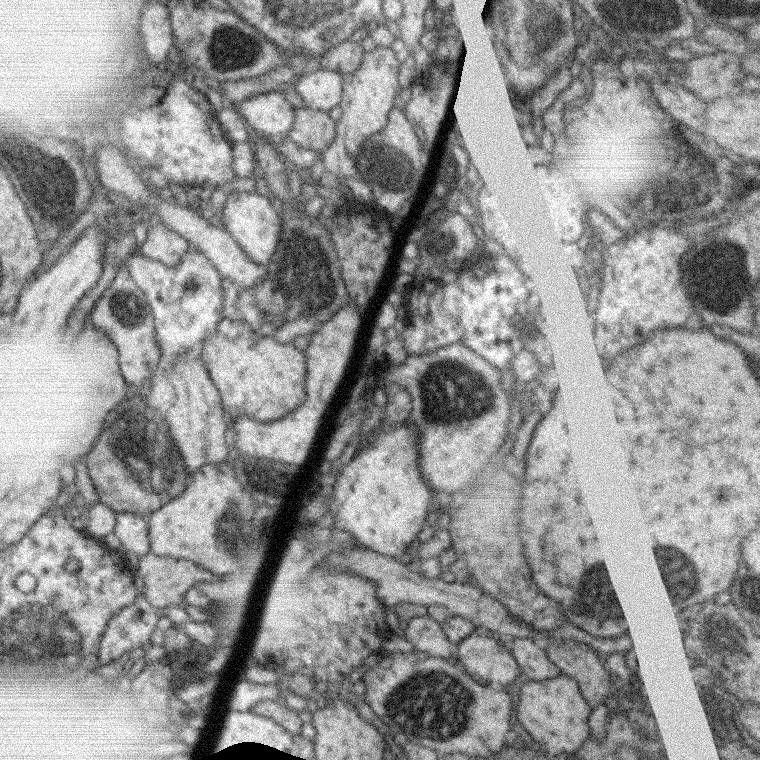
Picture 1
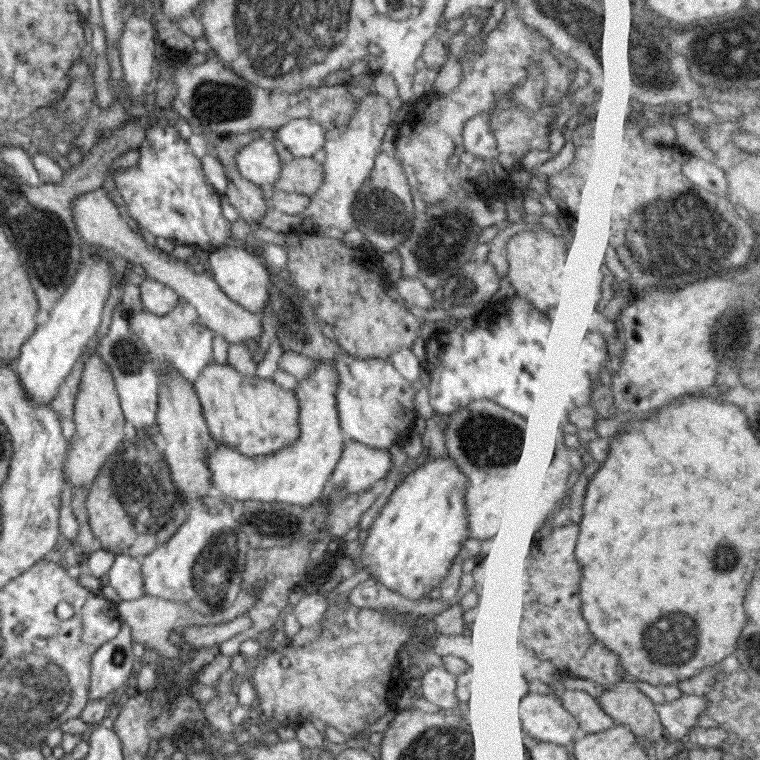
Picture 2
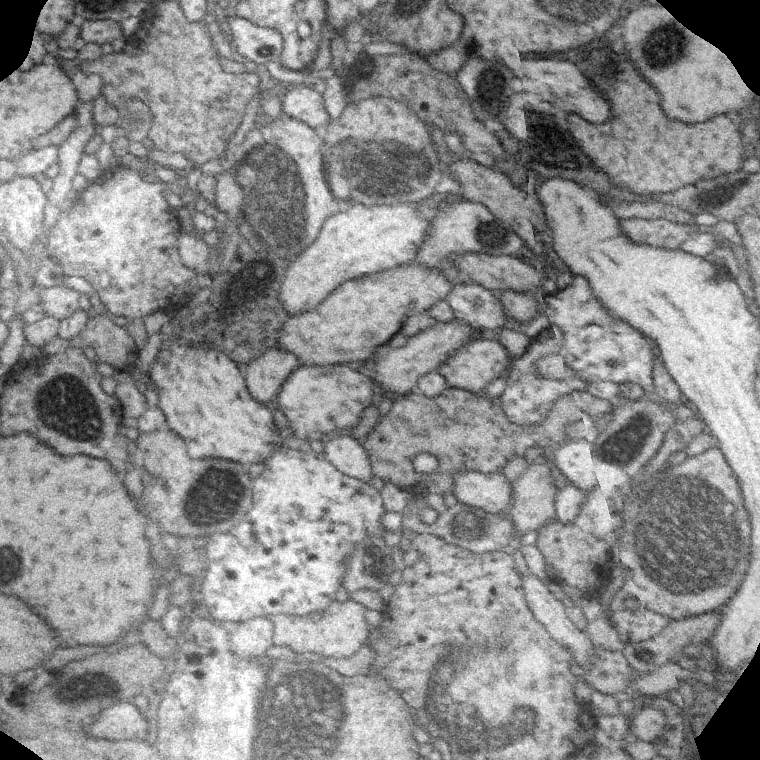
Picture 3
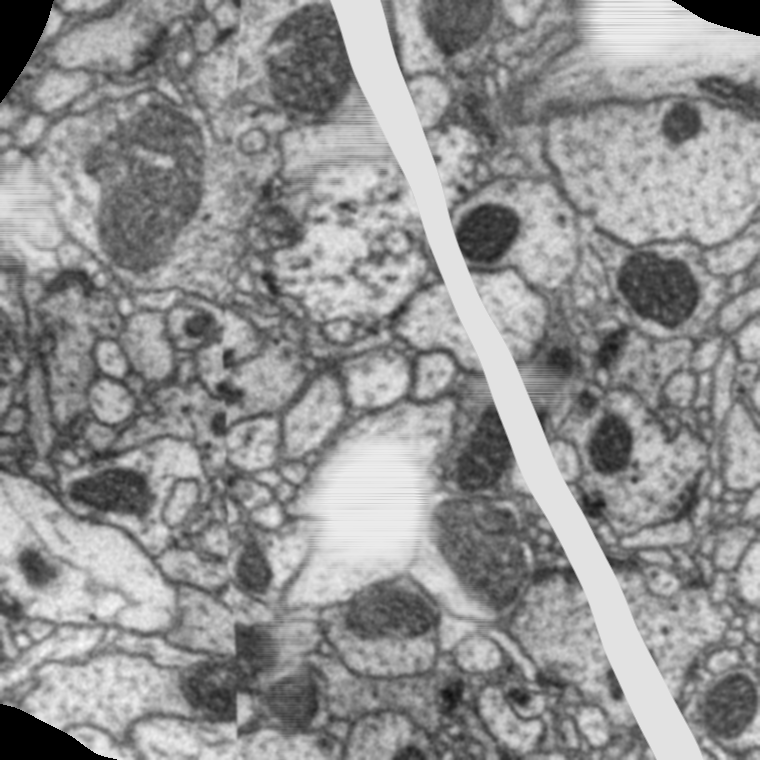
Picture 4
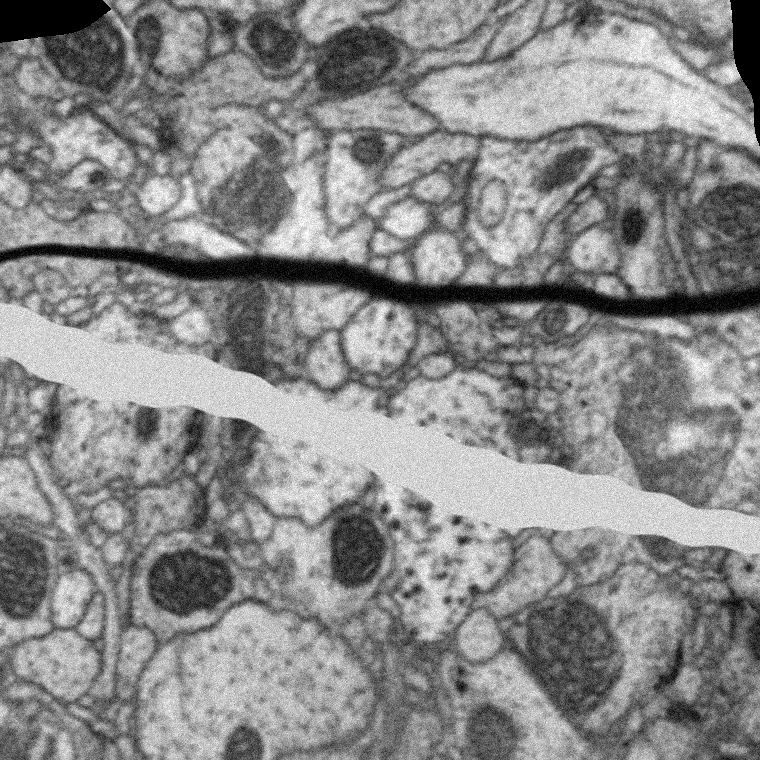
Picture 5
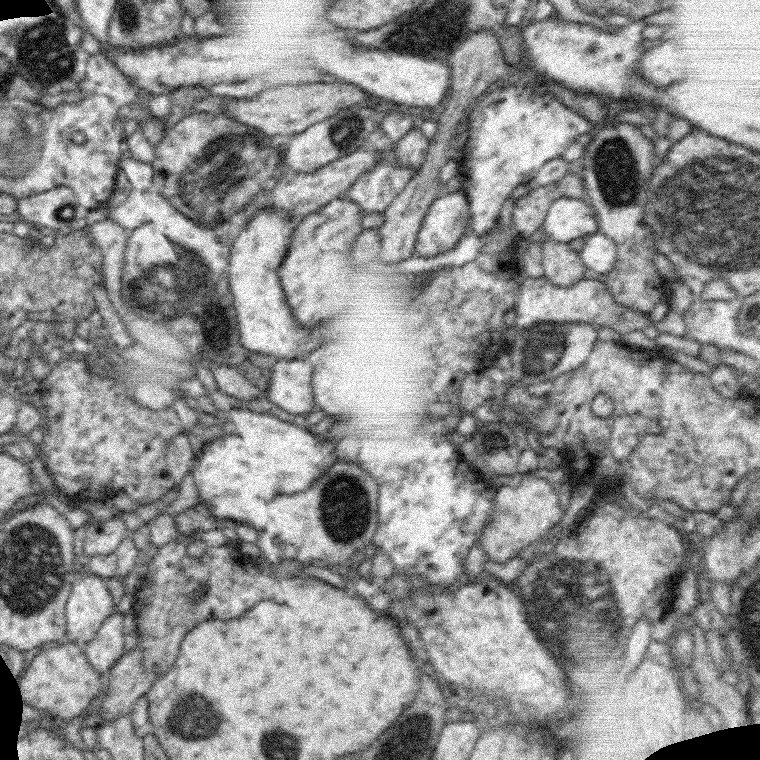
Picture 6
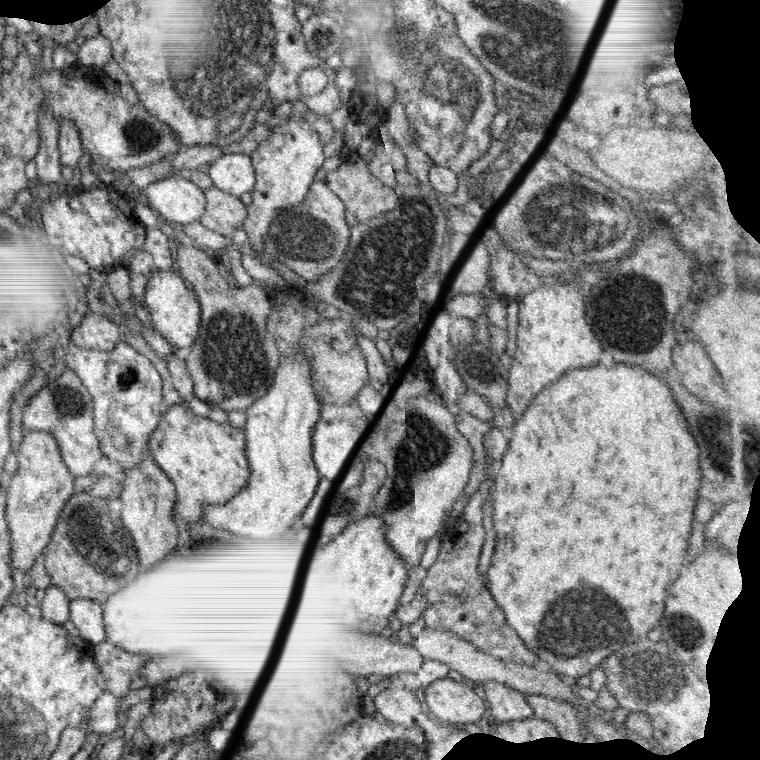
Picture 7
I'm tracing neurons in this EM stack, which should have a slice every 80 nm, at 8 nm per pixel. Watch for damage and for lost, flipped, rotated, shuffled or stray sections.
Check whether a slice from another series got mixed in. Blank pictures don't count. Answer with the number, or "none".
none

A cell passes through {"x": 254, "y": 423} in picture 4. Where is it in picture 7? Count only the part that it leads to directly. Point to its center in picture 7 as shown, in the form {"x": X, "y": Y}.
{"x": 175, "y": 311}

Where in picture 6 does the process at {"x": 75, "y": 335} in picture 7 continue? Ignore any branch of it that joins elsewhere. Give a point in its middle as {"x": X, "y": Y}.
{"x": 411, "y": 150}

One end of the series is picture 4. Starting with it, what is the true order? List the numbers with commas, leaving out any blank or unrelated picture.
4, 5, 3, 6, 2, 1, 7

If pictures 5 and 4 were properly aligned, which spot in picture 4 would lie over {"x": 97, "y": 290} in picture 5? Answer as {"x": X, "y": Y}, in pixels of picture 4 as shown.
{"x": 626, "y": 556}

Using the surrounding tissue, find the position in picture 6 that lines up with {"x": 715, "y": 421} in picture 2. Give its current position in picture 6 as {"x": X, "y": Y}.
{"x": 404, "y": 684}

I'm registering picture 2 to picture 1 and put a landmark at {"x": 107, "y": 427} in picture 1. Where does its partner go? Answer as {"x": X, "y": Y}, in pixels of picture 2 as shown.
{"x": 107, "y": 475}

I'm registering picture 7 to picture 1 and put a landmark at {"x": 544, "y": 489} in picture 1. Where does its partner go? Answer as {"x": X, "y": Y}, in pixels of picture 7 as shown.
{"x": 511, "y": 525}

